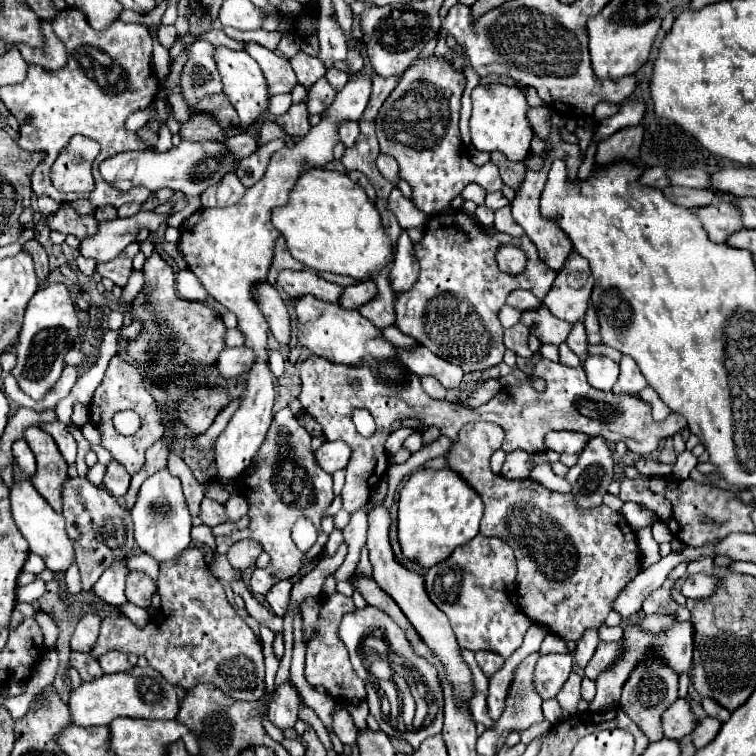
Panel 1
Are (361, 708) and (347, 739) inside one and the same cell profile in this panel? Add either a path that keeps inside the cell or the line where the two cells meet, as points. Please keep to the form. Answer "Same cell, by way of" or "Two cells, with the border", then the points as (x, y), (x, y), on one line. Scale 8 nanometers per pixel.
Two cells, with the border (346, 703), (350, 715), (352, 715), (352, 719), (354, 720), (356, 727), (358, 727), (359, 732)

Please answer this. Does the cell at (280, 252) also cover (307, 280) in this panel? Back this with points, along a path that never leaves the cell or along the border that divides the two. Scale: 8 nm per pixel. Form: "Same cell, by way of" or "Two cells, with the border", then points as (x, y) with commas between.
Two cells, with the border (276, 285), (277, 276), (280, 271), (283, 271), (284, 269), (302, 270), (305, 268)

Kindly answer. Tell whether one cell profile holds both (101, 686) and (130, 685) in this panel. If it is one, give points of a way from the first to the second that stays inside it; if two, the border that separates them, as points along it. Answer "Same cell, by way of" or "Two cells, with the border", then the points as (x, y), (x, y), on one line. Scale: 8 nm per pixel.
Same cell, by way of (115, 682)

